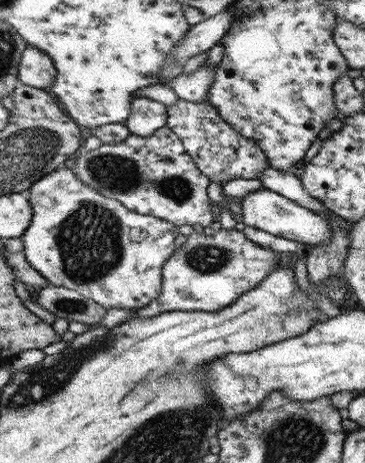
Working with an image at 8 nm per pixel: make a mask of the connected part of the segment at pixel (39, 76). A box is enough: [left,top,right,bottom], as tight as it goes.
[18,45,58,89]

